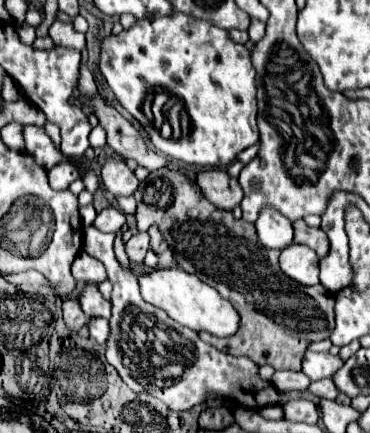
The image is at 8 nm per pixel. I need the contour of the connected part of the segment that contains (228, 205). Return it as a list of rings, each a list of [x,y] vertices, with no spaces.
[[[204,170],[196,178],[202,194],[218,210],[232,212],[242,202],[242,188],[236,178],[230,178],[224,170]]]

